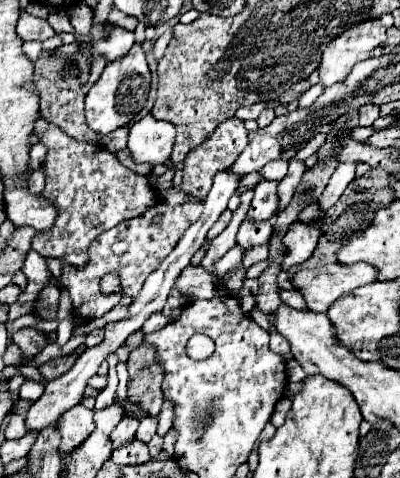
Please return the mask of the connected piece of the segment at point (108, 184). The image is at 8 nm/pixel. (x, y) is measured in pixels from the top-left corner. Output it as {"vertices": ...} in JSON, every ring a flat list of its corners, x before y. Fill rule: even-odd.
{"vertices":[[38,120,34,126,34,134,42,136,42,144,48,148,44,162,46,188,42,194,60,208,60,214,50,232,34,236,32,248,44,258,58,258,74,268,82,268,88,262,90,244,102,232,114,228,114,224,142,216,148,208,156,206,160,198,150,186,148,176,140,176,122,166,116,154,108,152,104,146,78,142,44,120]]}

